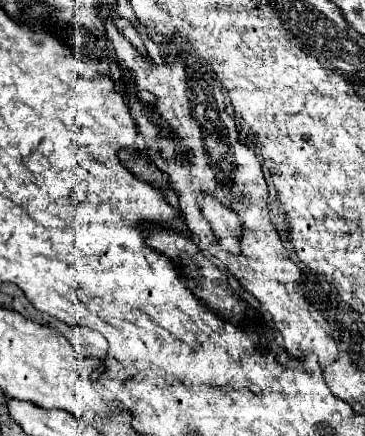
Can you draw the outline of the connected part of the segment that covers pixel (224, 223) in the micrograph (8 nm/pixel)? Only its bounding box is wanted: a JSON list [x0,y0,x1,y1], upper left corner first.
[198,196,242,254]

